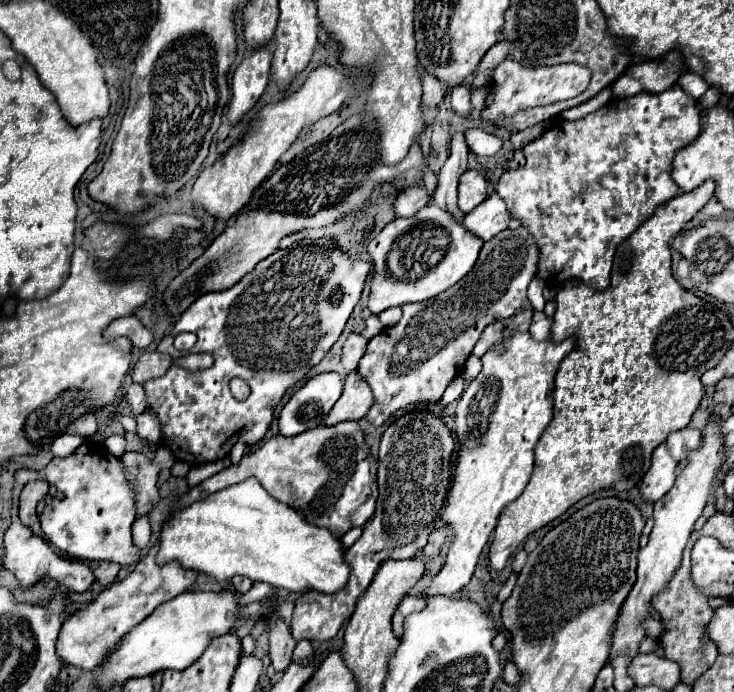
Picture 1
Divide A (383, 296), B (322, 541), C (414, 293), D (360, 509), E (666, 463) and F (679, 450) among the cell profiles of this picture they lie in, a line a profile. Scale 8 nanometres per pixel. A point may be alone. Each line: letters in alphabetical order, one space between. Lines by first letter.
A C
B
D
E
F

